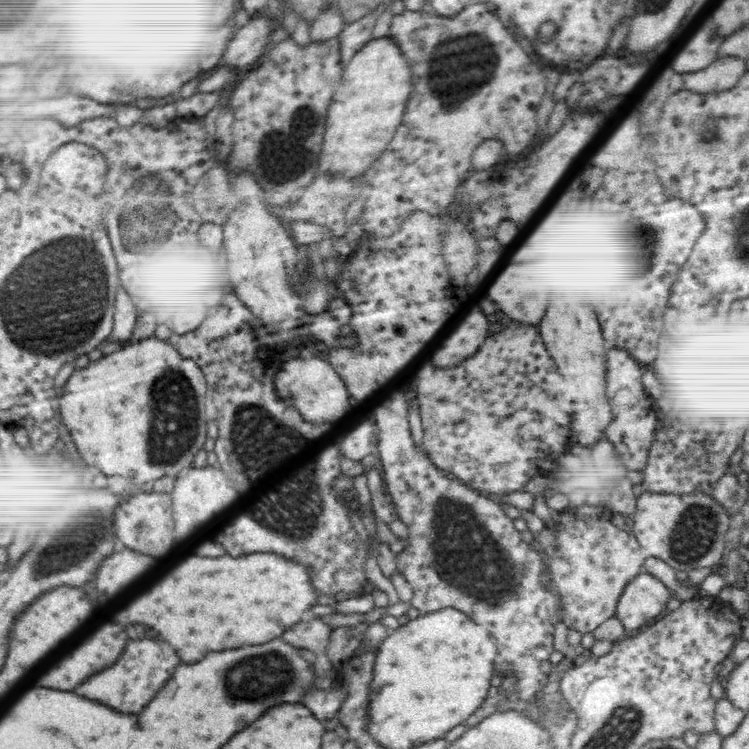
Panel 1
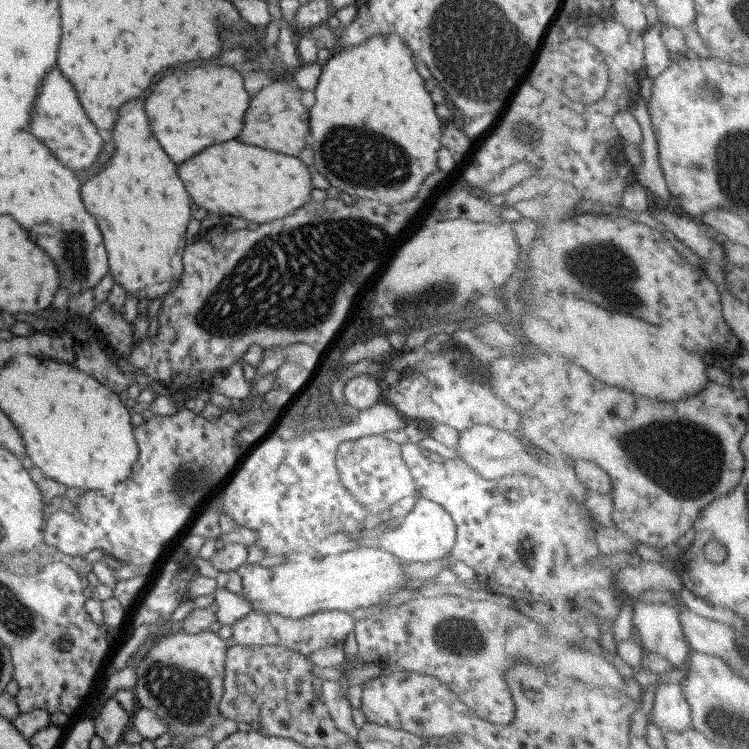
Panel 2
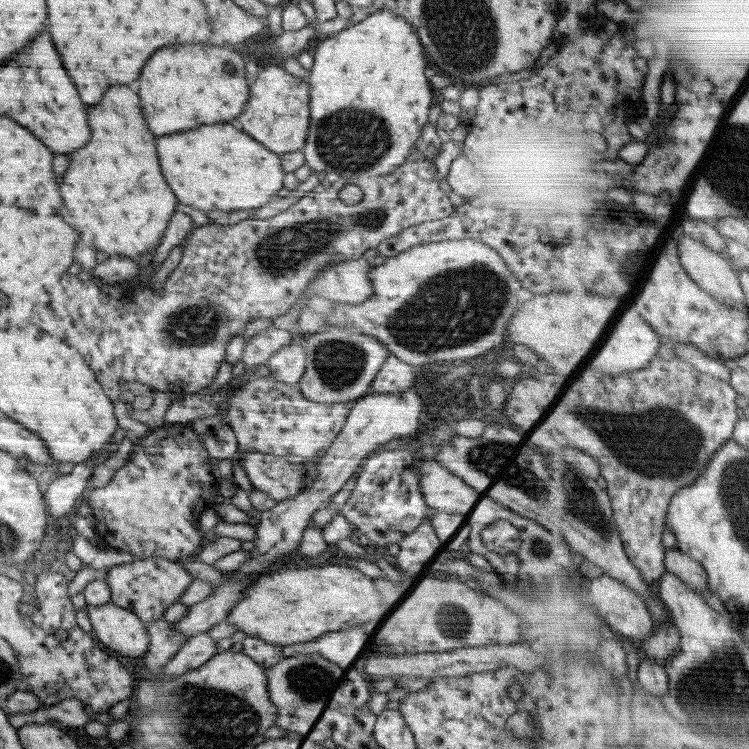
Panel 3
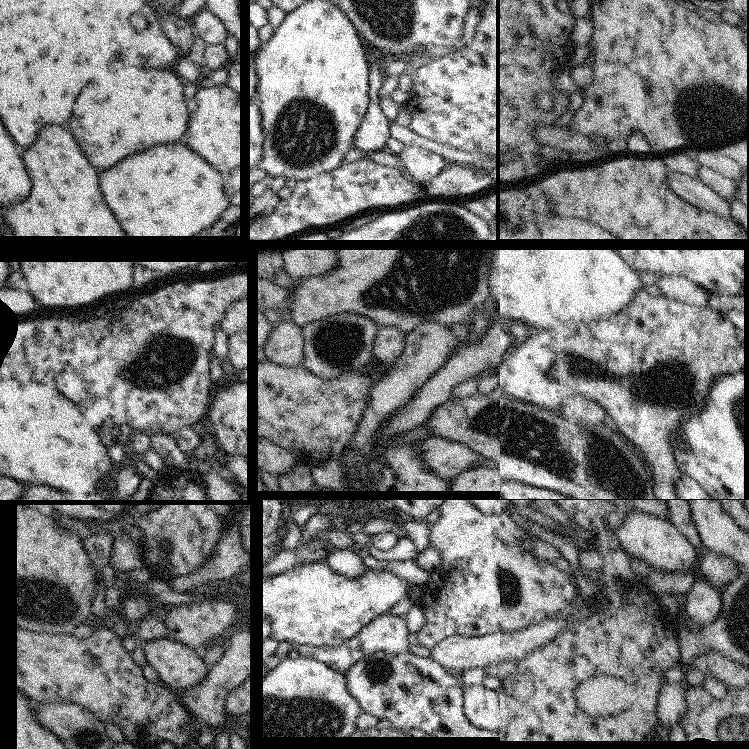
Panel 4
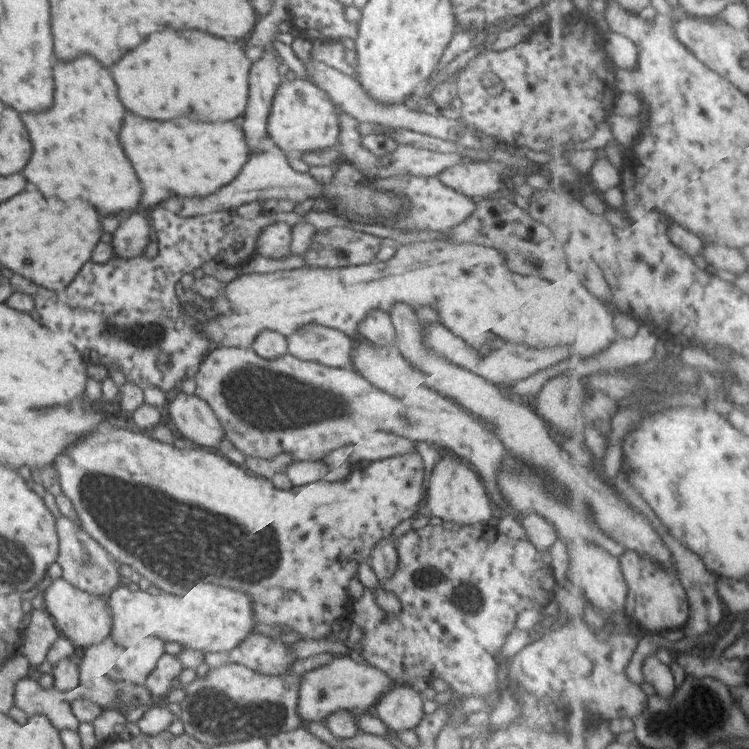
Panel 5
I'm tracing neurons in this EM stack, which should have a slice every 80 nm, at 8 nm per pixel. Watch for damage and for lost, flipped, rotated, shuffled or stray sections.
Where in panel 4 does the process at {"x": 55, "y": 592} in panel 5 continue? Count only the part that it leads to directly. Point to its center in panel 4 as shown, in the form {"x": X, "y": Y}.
{"x": 179, "y": 667}

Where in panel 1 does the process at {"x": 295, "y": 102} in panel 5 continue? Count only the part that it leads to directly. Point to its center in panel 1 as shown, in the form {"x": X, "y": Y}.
{"x": 144, "y": 522}

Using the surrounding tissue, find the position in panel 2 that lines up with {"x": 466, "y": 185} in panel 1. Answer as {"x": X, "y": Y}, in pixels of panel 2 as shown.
{"x": 563, "y": 459}

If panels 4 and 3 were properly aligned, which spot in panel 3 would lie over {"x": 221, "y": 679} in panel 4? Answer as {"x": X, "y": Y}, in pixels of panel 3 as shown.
{"x": 159, "y": 646}

